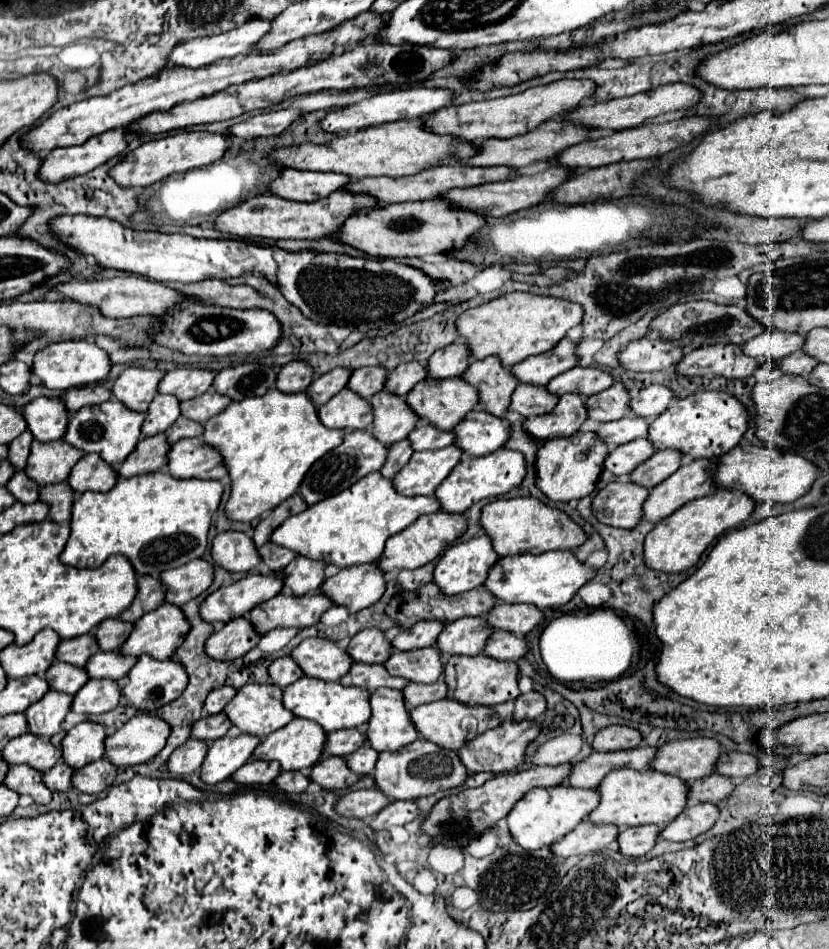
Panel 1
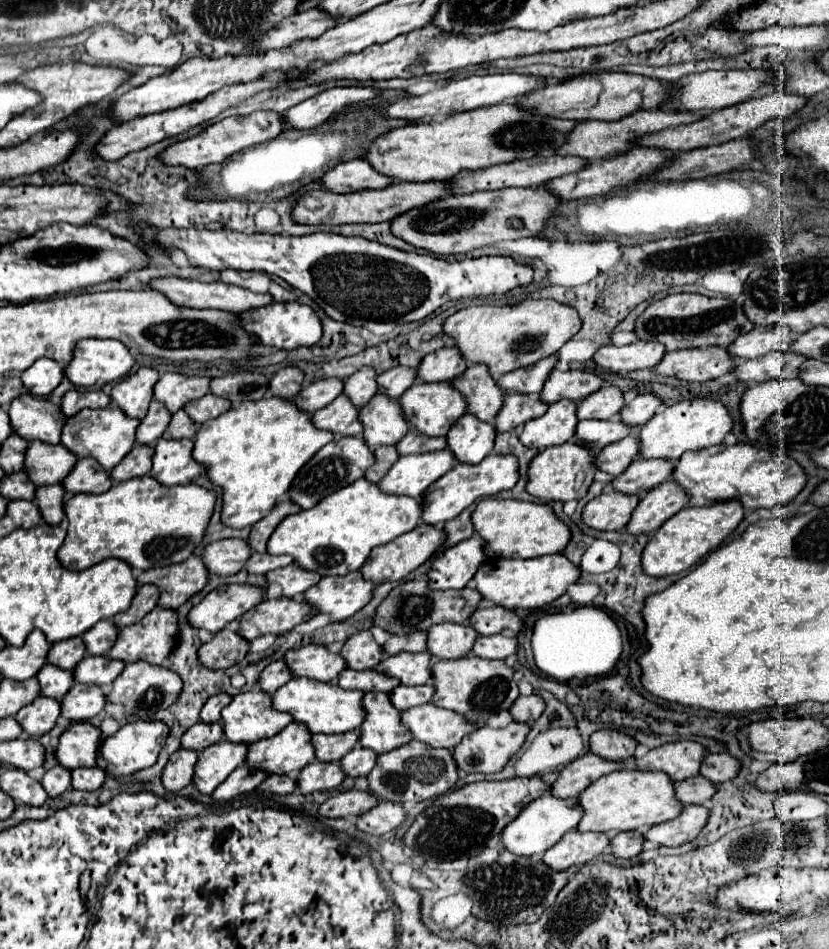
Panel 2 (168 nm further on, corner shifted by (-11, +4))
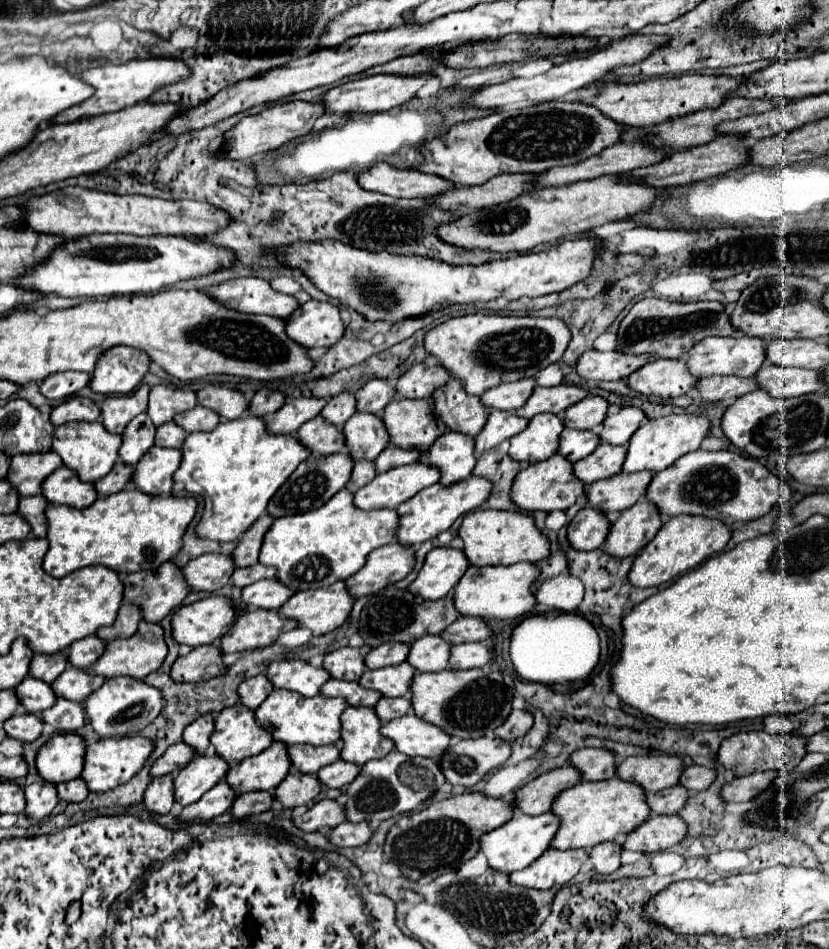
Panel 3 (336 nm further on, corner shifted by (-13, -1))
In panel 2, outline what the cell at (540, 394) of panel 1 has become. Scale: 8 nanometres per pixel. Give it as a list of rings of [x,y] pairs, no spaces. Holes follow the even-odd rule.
[[[507,394],[503,406],[495,418],[495,432],[507,432],[523,426],[525,422],[541,416],[547,410],[537,396],[523,396],[523,394]]]

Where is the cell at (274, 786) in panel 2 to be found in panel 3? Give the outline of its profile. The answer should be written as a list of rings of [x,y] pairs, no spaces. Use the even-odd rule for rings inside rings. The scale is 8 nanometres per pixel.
[[[249,791],[235,799],[231,811],[237,819],[243,819],[243,817],[267,811],[273,805],[273,801],[275,801],[275,797],[269,791]]]

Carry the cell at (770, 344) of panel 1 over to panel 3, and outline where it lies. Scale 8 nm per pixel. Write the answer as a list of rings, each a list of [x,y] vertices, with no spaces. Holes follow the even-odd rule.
[[[709,337],[697,343],[693,351],[689,351],[687,365],[695,377],[711,377],[711,375],[739,375],[749,377],[761,369],[761,363],[767,357],[767,341],[759,337]]]

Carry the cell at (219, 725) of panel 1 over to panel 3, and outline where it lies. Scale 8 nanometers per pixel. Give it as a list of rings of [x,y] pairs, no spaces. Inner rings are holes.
[[[183,741],[171,745],[163,757],[159,757],[155,761],[155,765],[151,767],[151,775],[159,777],[159,775],[167,775],[167,773],[179,773],[193,757],[197,755],[197,751],[193,751],[193,747],[187,747]]]

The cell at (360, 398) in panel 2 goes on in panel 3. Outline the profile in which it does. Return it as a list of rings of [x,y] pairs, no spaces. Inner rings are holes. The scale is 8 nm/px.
[[[345,391],[343,395],[337,395],[337,397],[331,397],[329,403],[325,405],[325,409],[321,411],[323,417],[337,425],[337,427],[343,427],[347,423],[347,419],[357,411],[357,399],[353,393]]]

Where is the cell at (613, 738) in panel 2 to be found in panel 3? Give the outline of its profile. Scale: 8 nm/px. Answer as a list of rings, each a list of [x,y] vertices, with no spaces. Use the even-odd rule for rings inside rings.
[[[579,749],[571,755],[573,767],[585,775],[587,781],[601,781],[601,779],[613,779],[617,773],[617,755],[611,749]]]

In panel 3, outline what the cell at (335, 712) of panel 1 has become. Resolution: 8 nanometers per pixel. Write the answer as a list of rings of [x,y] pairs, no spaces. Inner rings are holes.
[[[275,689],[261,707],[255,709],[257,721],[263,723],[263,727],[269,727],[273,731],[273,739],[283,741],[287,745],[293,743],[311,743],[311,745],[331,745],[341,739],[341,713],[349,707],[349,703],[341,697],[303,697],[297,691],[289,689]]]

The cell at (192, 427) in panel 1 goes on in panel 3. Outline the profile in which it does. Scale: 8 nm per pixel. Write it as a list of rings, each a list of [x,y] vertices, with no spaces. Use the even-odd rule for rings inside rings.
[[[171,421],[171,423],[165,423],[165,425],[157,427],[155,445],[159,445],[159,447],[175,447],[175,449],[181,449],[183,443],[185,443],[185,437],[187,437],[187,431],[181,429],[175,421]]]

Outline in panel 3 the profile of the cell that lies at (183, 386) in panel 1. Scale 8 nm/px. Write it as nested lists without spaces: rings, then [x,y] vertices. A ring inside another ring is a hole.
[[[159,383],[151,387],[147,415],[155,425],[169,423],[177,413],[189,411],[197,405],[197,395],[191,389],[173,389],[171,385]]]

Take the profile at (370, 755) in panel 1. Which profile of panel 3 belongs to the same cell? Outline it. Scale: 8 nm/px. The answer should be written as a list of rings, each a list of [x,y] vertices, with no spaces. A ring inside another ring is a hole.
[[[339,759],[337,763],[331,763],[329,767],[323,767],[317,777],[325,787],[333,787],[333,789],[343,789],[349,783],[353,783],[353,779],[359,775],[361,767],[355,763],[347,763],[343,759]]]

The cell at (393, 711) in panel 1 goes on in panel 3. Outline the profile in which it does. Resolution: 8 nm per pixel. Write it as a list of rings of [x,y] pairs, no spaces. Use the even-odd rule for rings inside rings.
[[[347,707],[341,721],[341,759],[363,765],[393,751],[395,743],[381,735],[381,719],[373,707]]]

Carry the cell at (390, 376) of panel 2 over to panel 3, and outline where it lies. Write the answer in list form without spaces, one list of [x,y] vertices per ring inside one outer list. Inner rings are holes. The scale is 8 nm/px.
[[[373,379],[361,391],[357,391],[357,411],[381,415],[383,409],[395,399],[393,383],[385,379]]]

